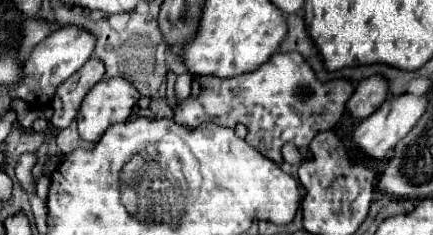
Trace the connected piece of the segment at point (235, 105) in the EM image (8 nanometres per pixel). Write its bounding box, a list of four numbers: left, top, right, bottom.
[173,51,353,165]

